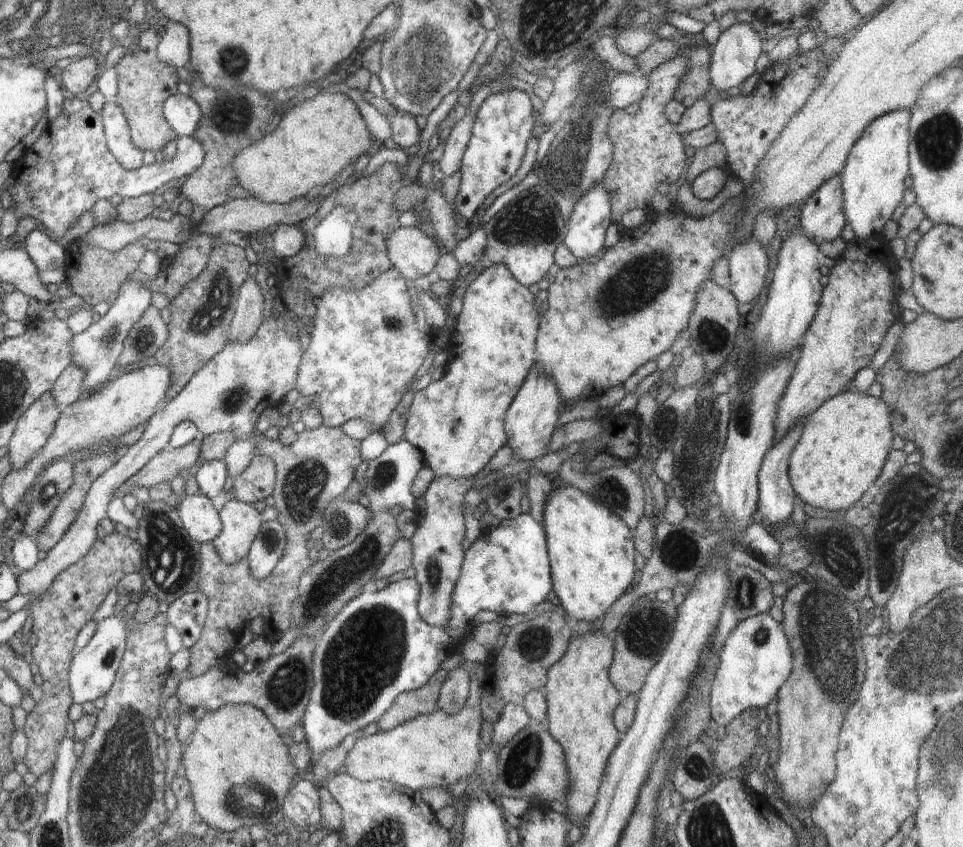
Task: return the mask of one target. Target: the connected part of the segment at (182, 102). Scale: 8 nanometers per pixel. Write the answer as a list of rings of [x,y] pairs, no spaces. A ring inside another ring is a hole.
[[[176,93],[166,100],[163,108],[164,116],[179,134],[179,137],[190,137],[198,128],[202,118],[199,104],[190,96]]]

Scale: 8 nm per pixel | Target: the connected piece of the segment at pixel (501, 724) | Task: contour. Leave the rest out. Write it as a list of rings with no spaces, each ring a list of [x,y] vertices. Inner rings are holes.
[[[506,703],[494,723],[491,742],[500,746],[505,745],[531,722],[531,716],[526,712],[523,705]]]

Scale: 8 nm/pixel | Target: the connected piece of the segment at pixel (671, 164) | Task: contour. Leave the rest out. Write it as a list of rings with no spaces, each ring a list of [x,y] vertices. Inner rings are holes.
[[[684,39],[680,44],[680,52],[678,56],[671,61],[659,65],[652,70],[646,90],[639,103],[639,111],[629,114],[624,110],[614,111],[607,124],[607,133],[613,144],[613,159],[606,171],[604,177],[604,188],[611,196],[611,222],[620,223],[620,220],[626,212],[633,208],[646,208],[652,201],[652,197],[656,194],[656,187],[660,182],[666,182],[669,185],[674,184],[682,170],[686,168],[685,146],[683,144],[682,135],[677,131],[678,126],[672,124],[665,115],[666,103],[673,98],[674,88],[676,84],[683,78],[683,74],[687,71],[687,55],[685,50],[688,48],[688,40]]]

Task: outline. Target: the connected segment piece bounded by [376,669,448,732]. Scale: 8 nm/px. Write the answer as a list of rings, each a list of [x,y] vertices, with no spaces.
[[[438,669],[428,682],[415,691],[400,693],[392,706],[377,720],[379,730],[389,731],[418,715],[430,714],[436,710],[439,690],[448,672]]]

